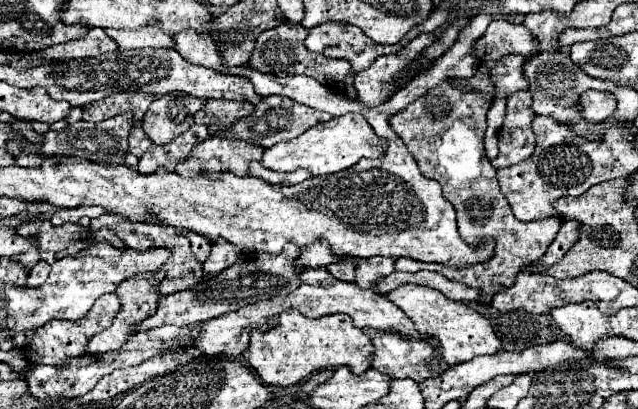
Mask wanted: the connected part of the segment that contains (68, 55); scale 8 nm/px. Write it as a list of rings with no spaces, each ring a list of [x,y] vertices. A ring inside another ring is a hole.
[[[93,27],[85,37],[77,41],[67,41],[63,45],[53,45],[43,51],[39,51],[39,57],[49,57],[57,61],[69,61],[69,59],[83,59],[83,57],[97,57],[109,51],[117,51],[117,41],[113,41],[103,29]]]

